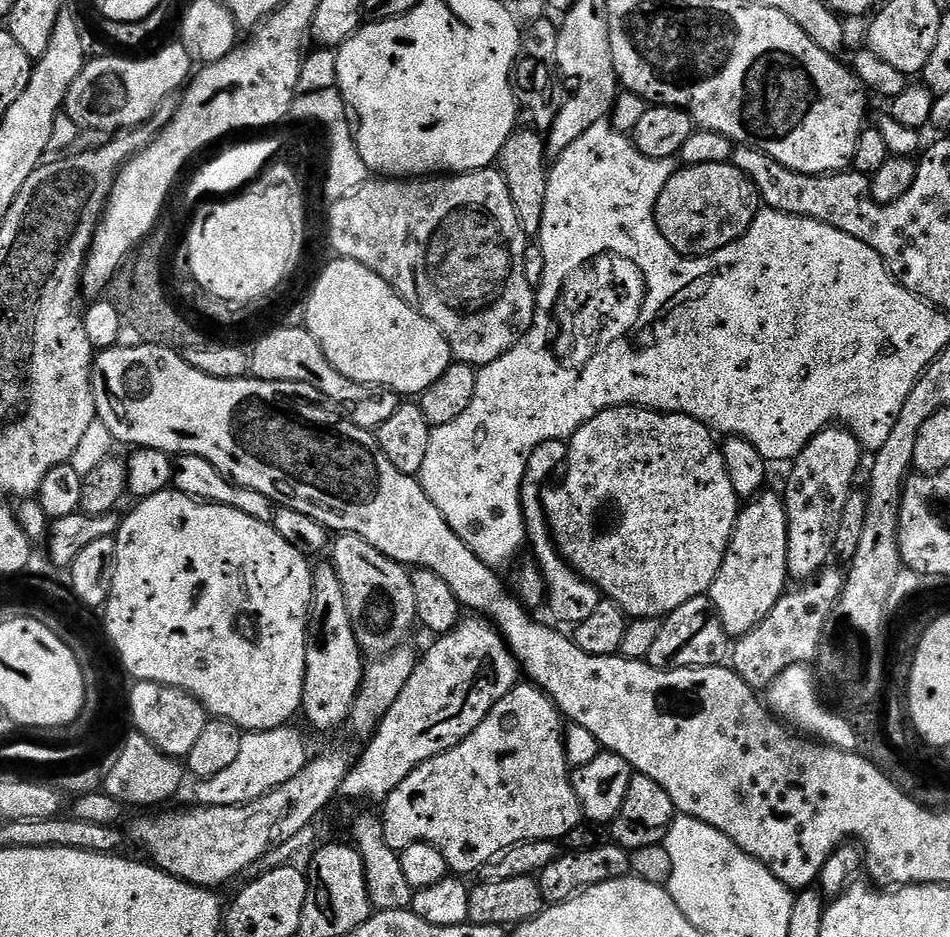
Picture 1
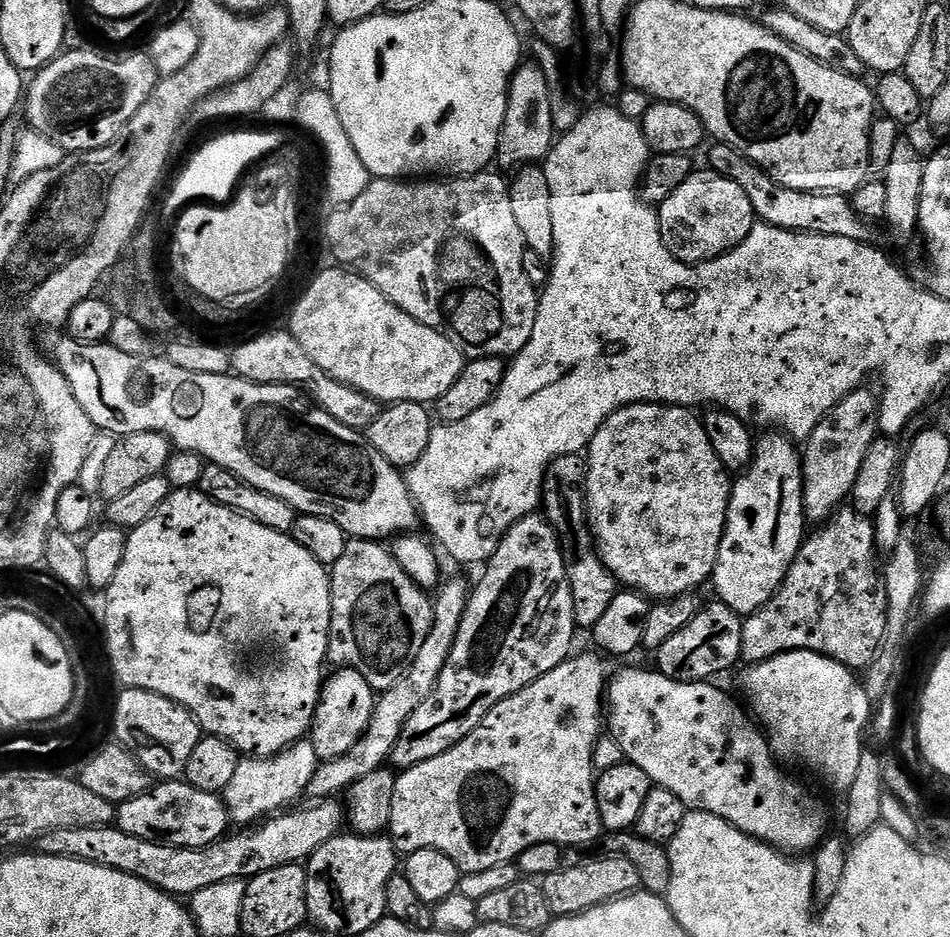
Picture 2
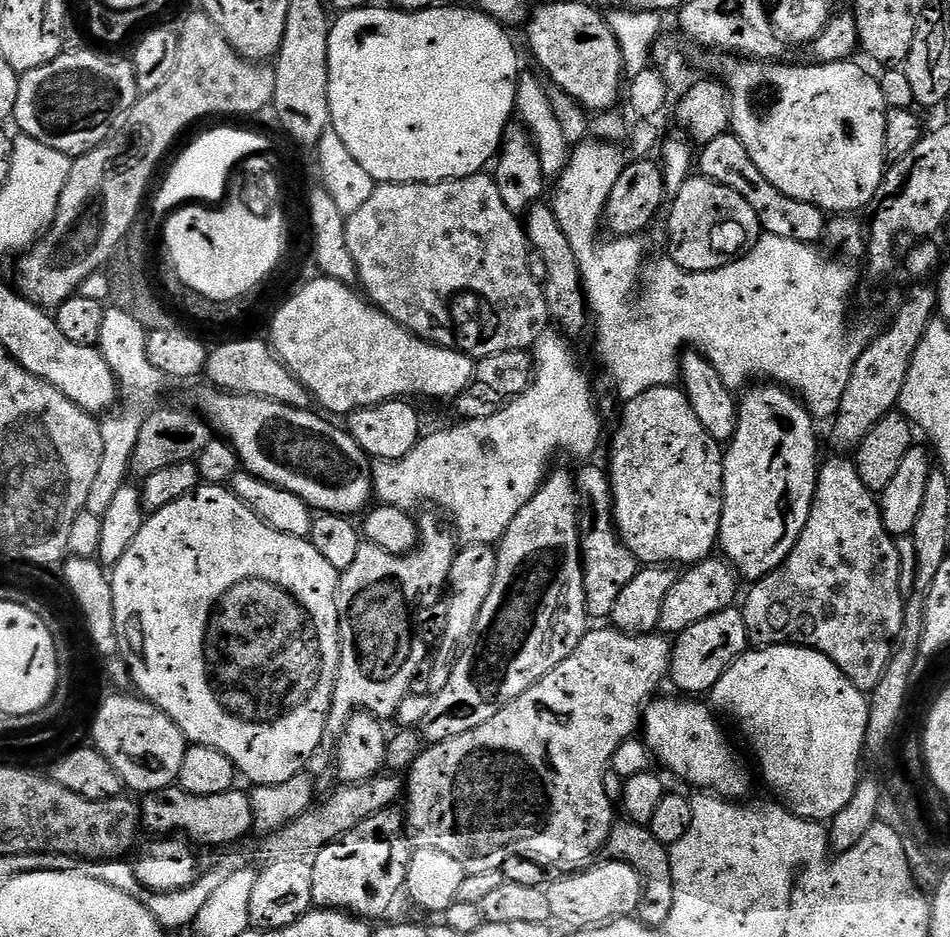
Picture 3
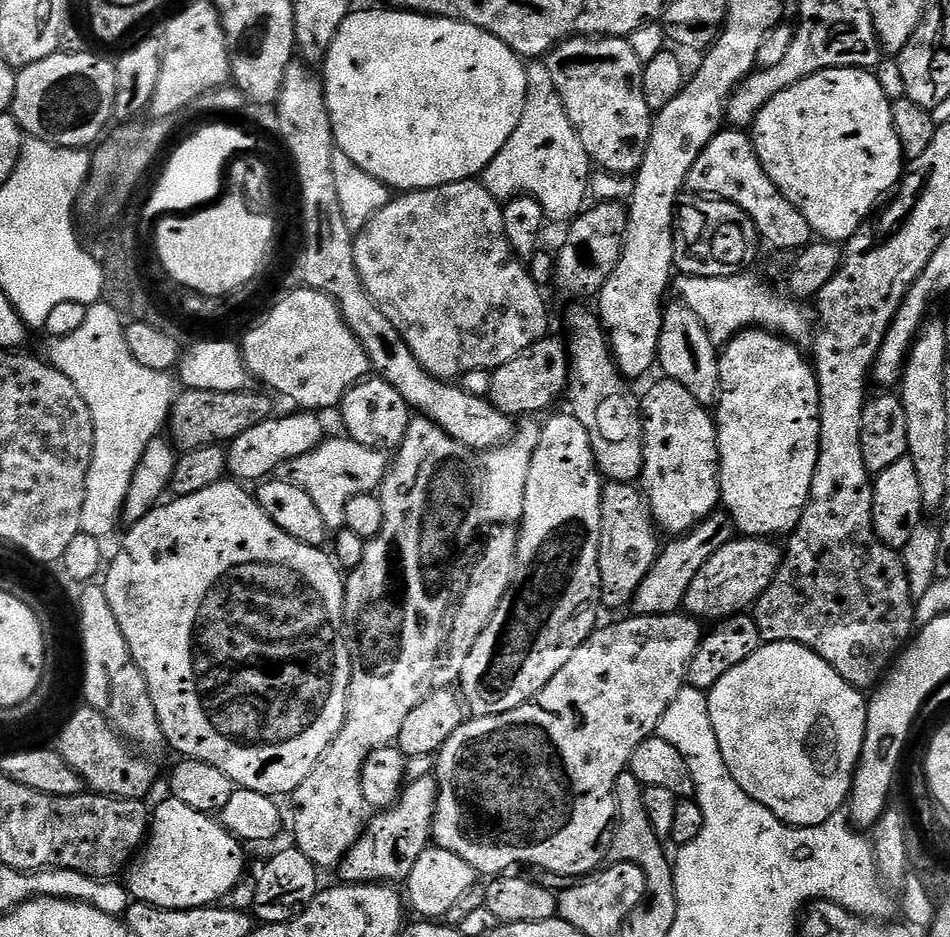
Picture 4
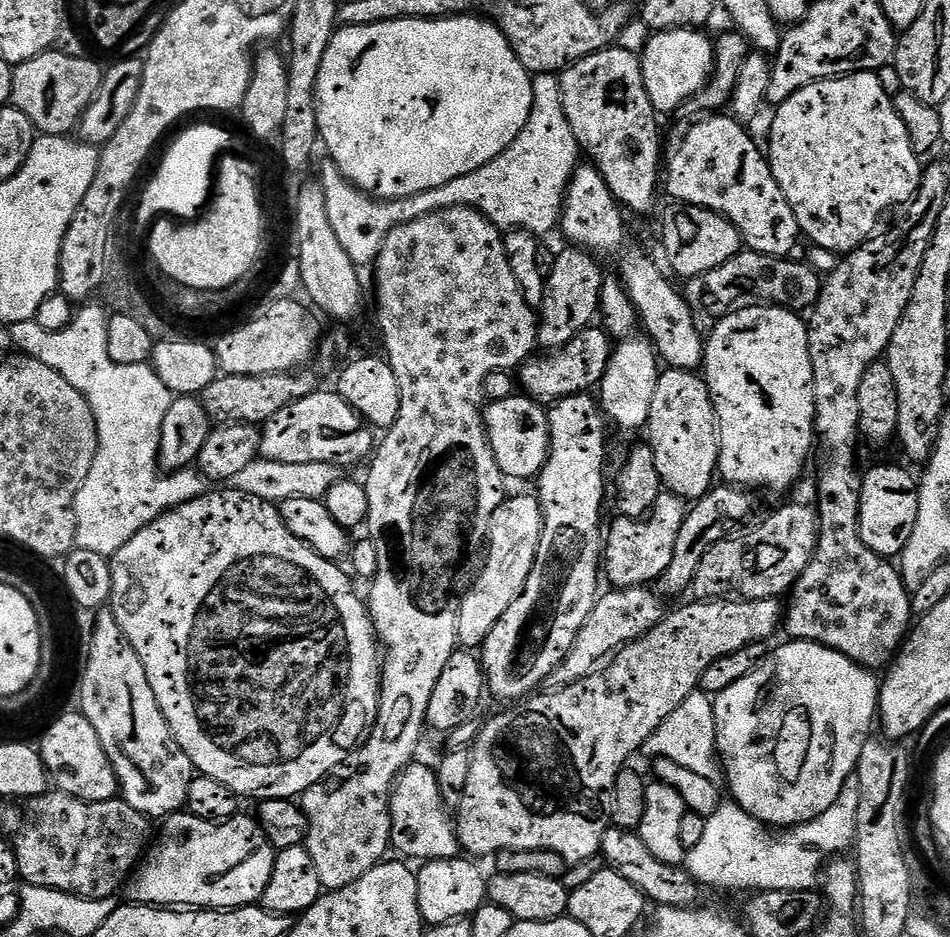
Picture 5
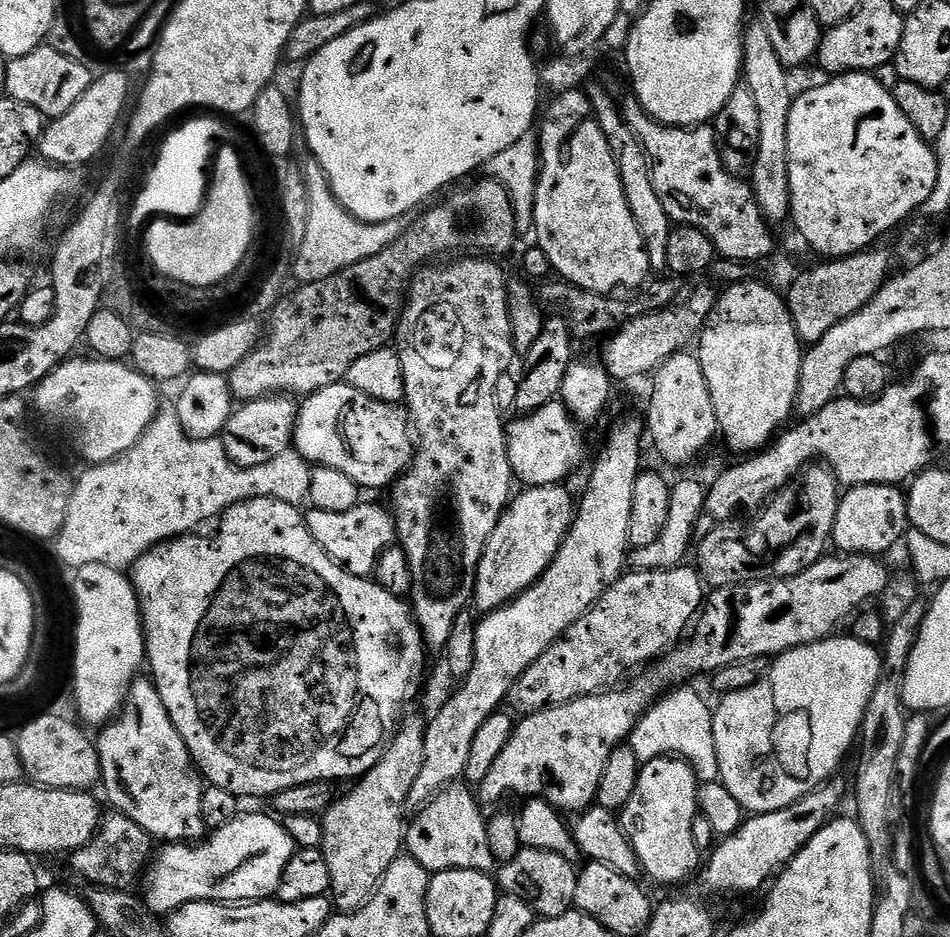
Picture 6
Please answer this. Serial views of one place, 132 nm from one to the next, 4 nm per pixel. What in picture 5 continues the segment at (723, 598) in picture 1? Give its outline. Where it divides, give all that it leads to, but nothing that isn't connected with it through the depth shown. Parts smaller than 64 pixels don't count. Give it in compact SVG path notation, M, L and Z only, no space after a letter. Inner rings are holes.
M749 303L747 306L736 306L724 313L715 321L716 329L712 337L707 337L704 346L704 362L702 375L708 384L712 405L716 411L716 424L720 427L720 467L718 476L721 481L745 490L760 490L769 488L778 492L791 486L804 472L804 463L814 448L816 436L816 403L814 402L814 366L810 362L810 342L808 341L808 326L803 315L797 314L790 308L780 308L777 304Z

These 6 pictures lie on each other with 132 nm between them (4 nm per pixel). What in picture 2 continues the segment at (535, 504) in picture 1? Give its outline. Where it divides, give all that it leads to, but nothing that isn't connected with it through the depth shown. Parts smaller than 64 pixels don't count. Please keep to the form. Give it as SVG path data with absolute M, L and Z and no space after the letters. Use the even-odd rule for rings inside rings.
M579 455L559 456L550 462L544 475L542 515L560 540L566 574L570 578L570 594L574 594L574 618L577 629L591 630L602 619L602 614L614 602L618 585L606 570L596 552L592 532L588 529L588 506L584 502L584 473L586 464Z

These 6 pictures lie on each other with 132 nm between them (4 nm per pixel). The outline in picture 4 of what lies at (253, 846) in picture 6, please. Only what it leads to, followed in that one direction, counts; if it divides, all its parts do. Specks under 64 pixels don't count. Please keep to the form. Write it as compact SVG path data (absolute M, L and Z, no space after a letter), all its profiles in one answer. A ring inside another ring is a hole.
M165 798L157 808L151 809L147 837L126 869L128 895L137 904L149 904L175 912L219 905L223 901L220 899L230 895L244 876L244 851L245 845L231 836L220 825L219 819L186 806L186 802Z

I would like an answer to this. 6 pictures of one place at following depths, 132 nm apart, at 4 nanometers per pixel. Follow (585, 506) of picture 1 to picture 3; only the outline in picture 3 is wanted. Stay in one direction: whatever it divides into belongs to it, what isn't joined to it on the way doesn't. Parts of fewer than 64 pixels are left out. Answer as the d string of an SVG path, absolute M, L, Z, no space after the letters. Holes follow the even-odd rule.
M669 386L646 390L646 394L638 394L638 398L627 401L623 406L625 408L620 416L620 425L617 426L616 433L612 436L612 457L609 458L608 464L606 463L608 480L612 484L612 519L616 521L616 530L620 540L628 547L630 554L634 554L637 562L644 566L691 566L709 559L720 539L720 519L724 501L722 445L714 438L710 438L710 434L706 434L702 422L698 422L698 414L694 414L694 406L690 406L686 394L679 387Z

